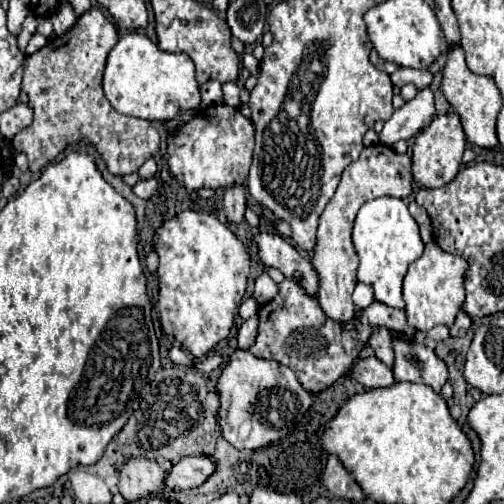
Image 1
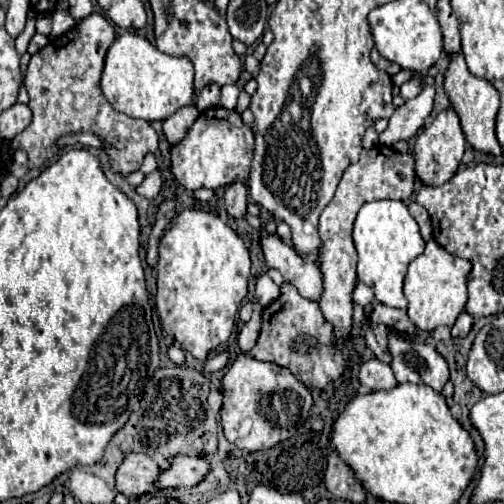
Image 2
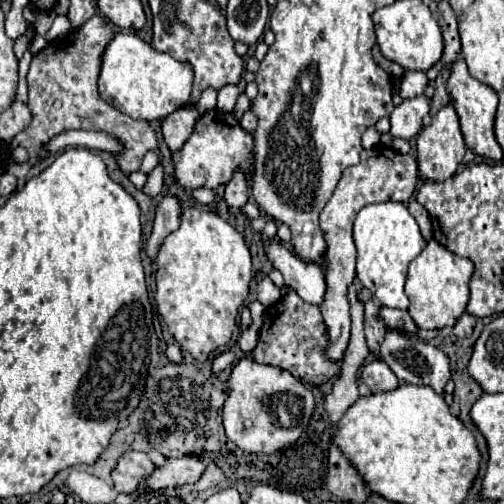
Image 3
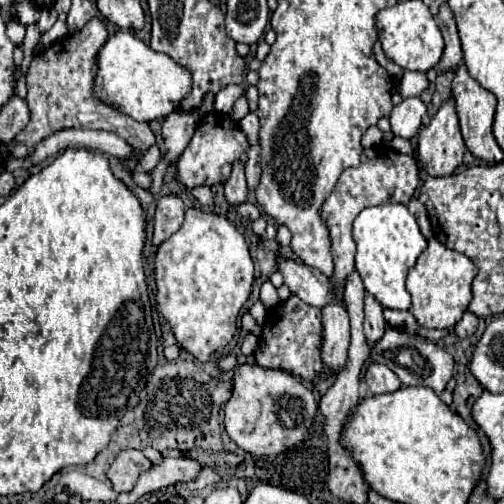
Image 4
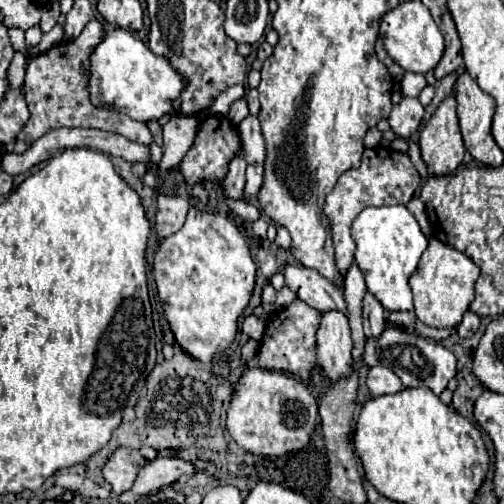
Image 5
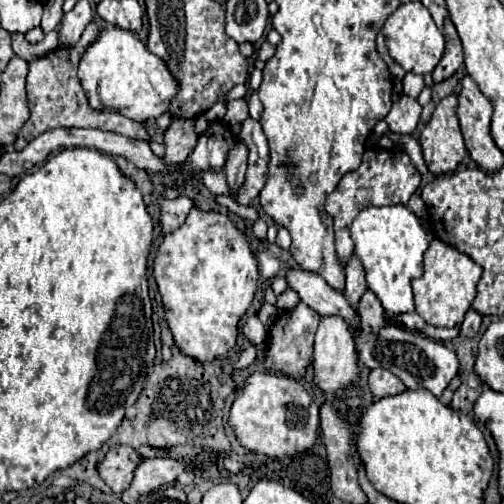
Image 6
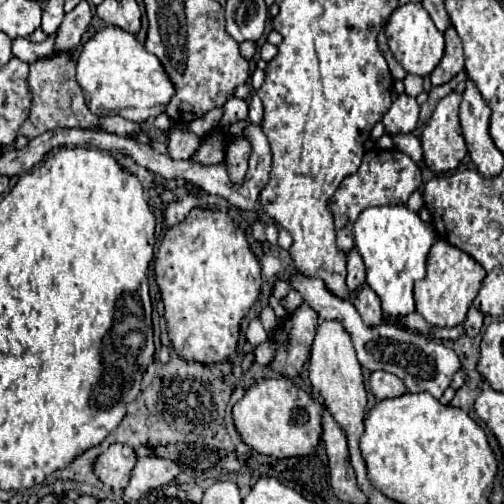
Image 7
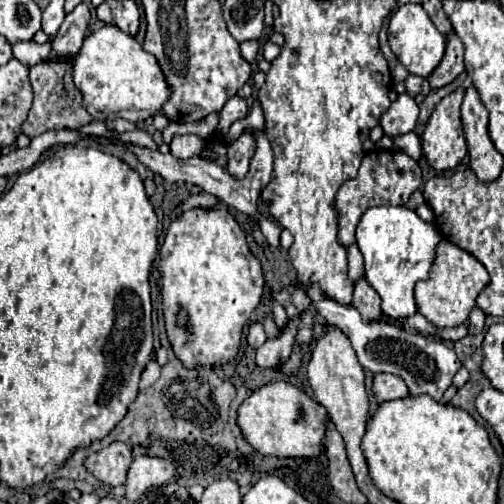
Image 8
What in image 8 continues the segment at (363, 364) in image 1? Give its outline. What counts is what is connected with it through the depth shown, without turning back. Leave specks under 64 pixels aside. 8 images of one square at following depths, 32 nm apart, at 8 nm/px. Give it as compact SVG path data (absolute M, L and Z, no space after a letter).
M376 374L374 384L372 384L372 392L378 402L400 400L410 394L404 380L400 380L398 376L392 376L392 374Z

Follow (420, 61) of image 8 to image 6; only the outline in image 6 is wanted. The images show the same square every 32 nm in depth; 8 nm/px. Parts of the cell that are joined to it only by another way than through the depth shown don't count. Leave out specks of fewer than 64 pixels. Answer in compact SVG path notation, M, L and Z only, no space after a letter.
M408 2L400 4L392 16L382 26L382 34L386 38L386 46L390 50L390 56L406 70L412 74L430 74L436 64L440 62L444 54L444 36L436 28L430 12L422 6L422 2Z

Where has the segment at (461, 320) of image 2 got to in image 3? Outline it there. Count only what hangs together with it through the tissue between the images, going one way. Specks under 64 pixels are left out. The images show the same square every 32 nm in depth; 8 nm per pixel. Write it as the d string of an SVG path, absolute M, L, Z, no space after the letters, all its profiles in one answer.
M464 312L464 314L460 316L460 320L456 322L456 326L454 326L454 334L456 334L458 338L468 338L468 336L474 332L474 326L476 326L476 318L474 318L472 314Z

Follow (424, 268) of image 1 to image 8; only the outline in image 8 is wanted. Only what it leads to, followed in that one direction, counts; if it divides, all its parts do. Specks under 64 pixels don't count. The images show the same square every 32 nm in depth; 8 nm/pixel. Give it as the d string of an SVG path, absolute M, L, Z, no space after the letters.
M442 238L436 248L436 260L432 266L432 276L426 282L416 284L416 306L418 312L438 328L454 328L468 320L472 308L476 306L478 294L488 286L490 276L482 262L478 262L470 252L458 248L450 240Z

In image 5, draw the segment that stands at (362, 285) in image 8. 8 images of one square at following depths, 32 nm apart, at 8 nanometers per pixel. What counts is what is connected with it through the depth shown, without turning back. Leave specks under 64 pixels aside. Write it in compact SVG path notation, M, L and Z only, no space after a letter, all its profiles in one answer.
M366 292L364 300L362 300L362 318L364 318L366 336L380 336L380 332L386 328L384 308L376 300L376 296L370 292Z

